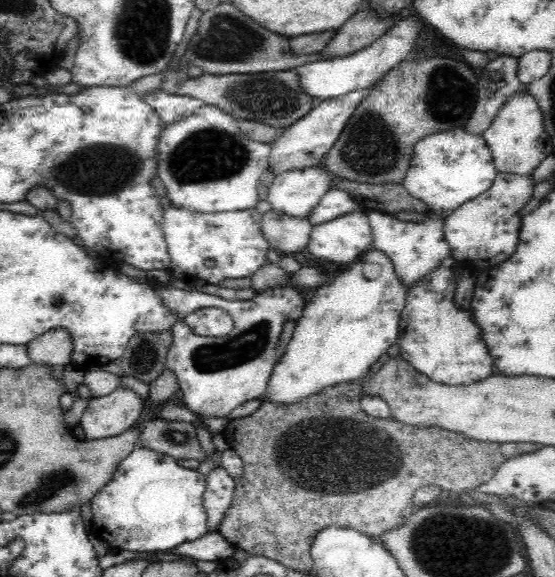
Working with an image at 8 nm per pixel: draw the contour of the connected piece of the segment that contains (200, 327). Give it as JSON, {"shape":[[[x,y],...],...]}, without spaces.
{"shape":[[[215,308],[191,312],[189,316],[183,318],[183,322],[201,338],[221,338],[235,328],[235,322],[229,316],[229,312]]]}

